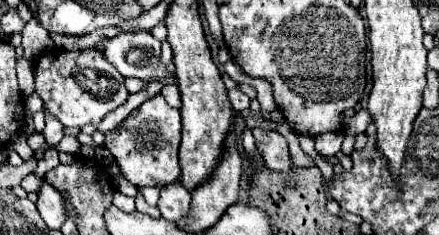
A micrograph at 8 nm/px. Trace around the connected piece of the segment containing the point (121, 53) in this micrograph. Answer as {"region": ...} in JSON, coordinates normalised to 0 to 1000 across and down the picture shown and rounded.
{"region":[[[335,132],[267,140],[235,191],[235,243],[280,319],[326,345],[399,353],[399,294],[362,268],[367,183]]]}

